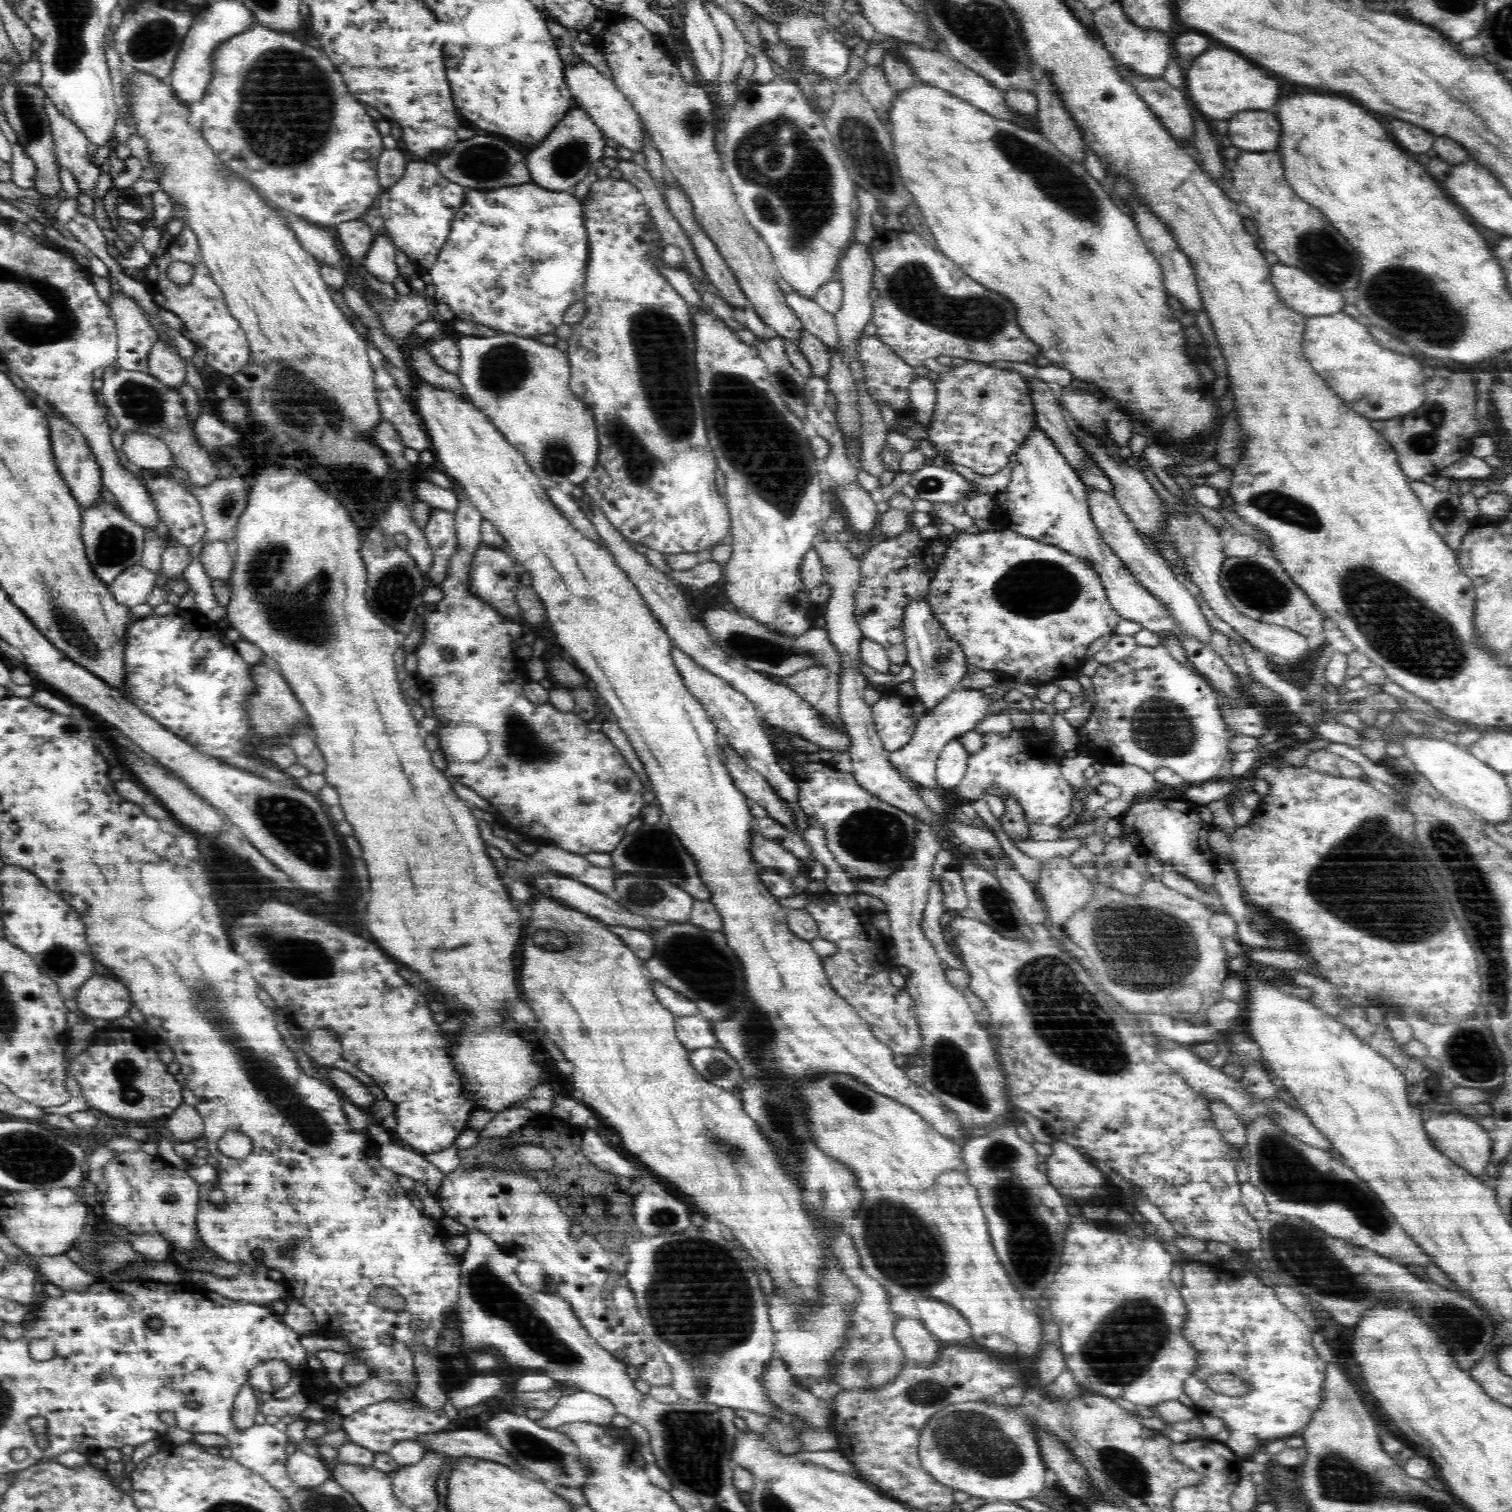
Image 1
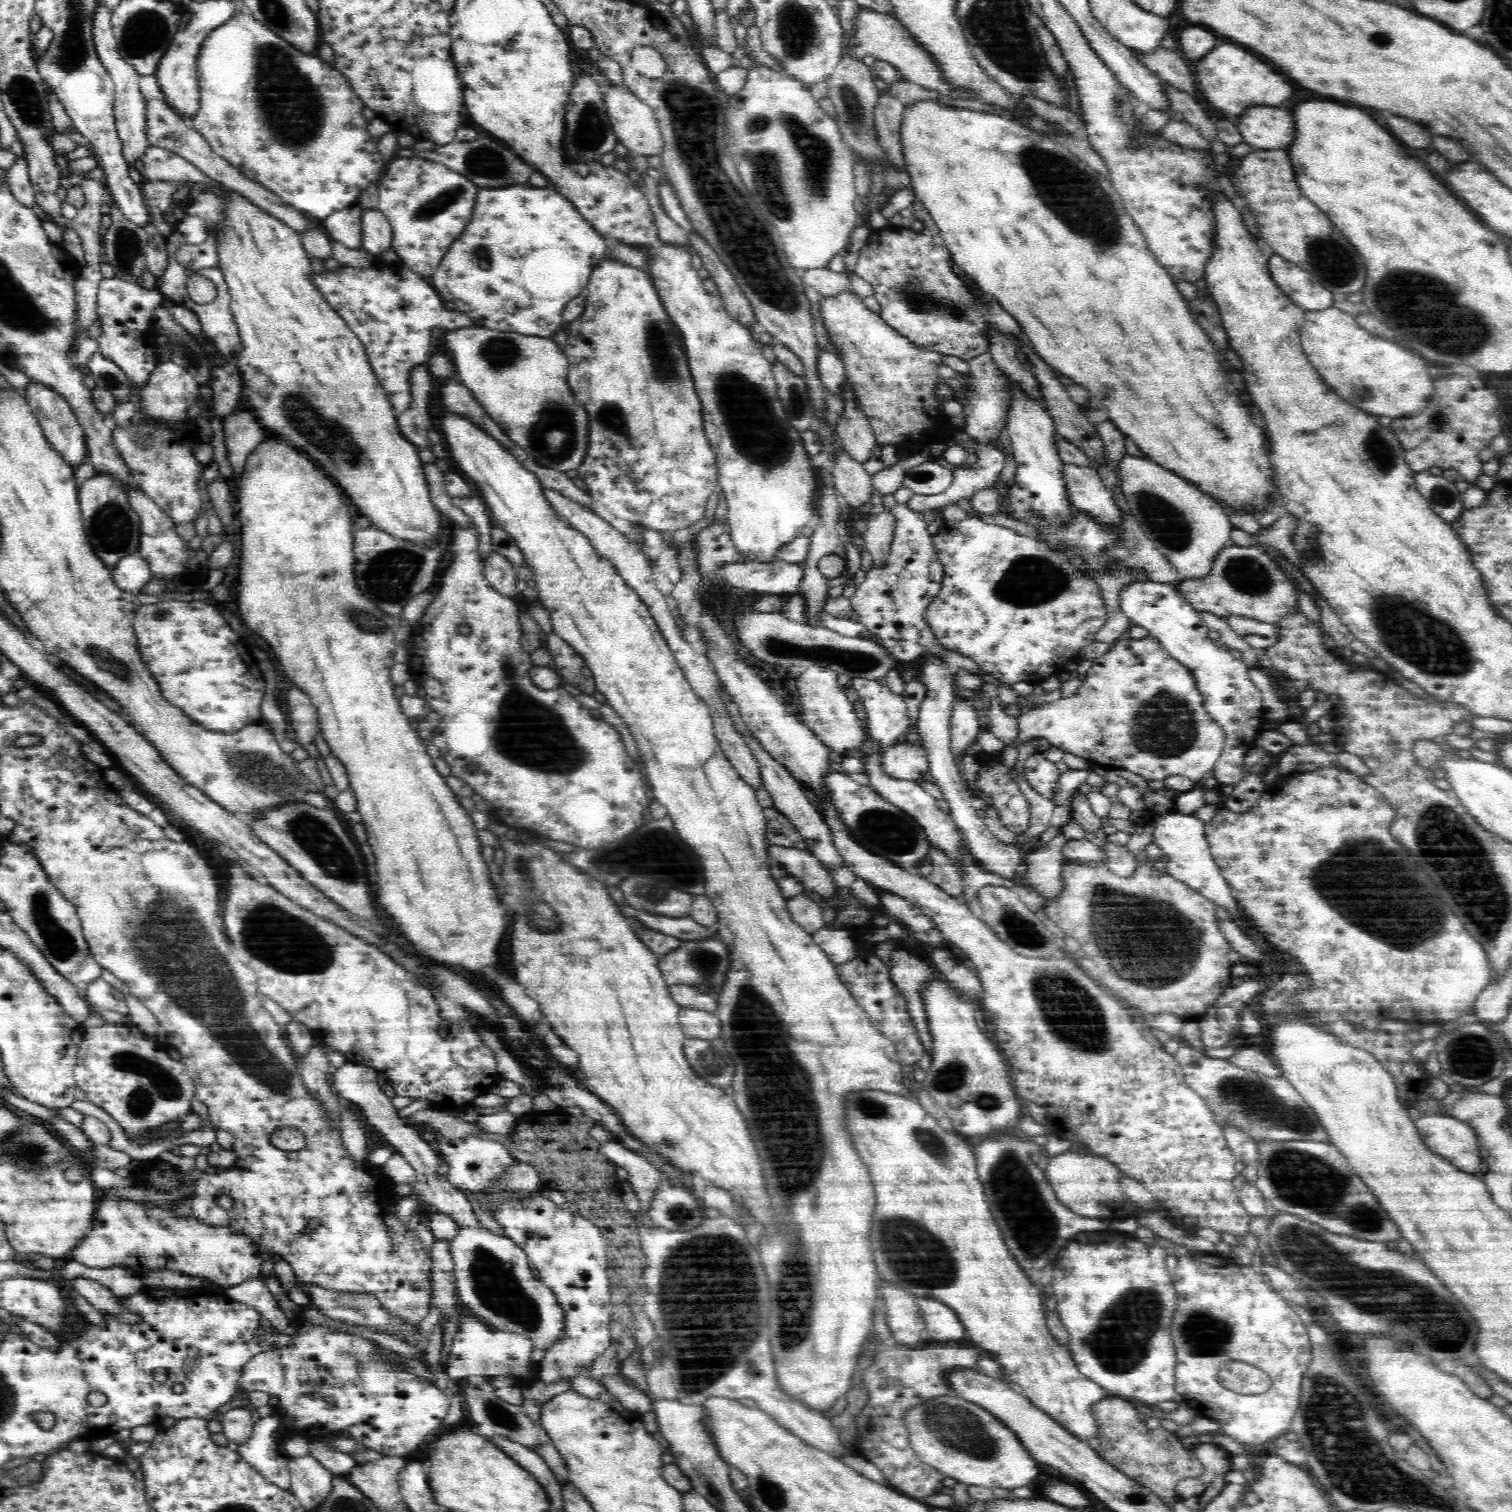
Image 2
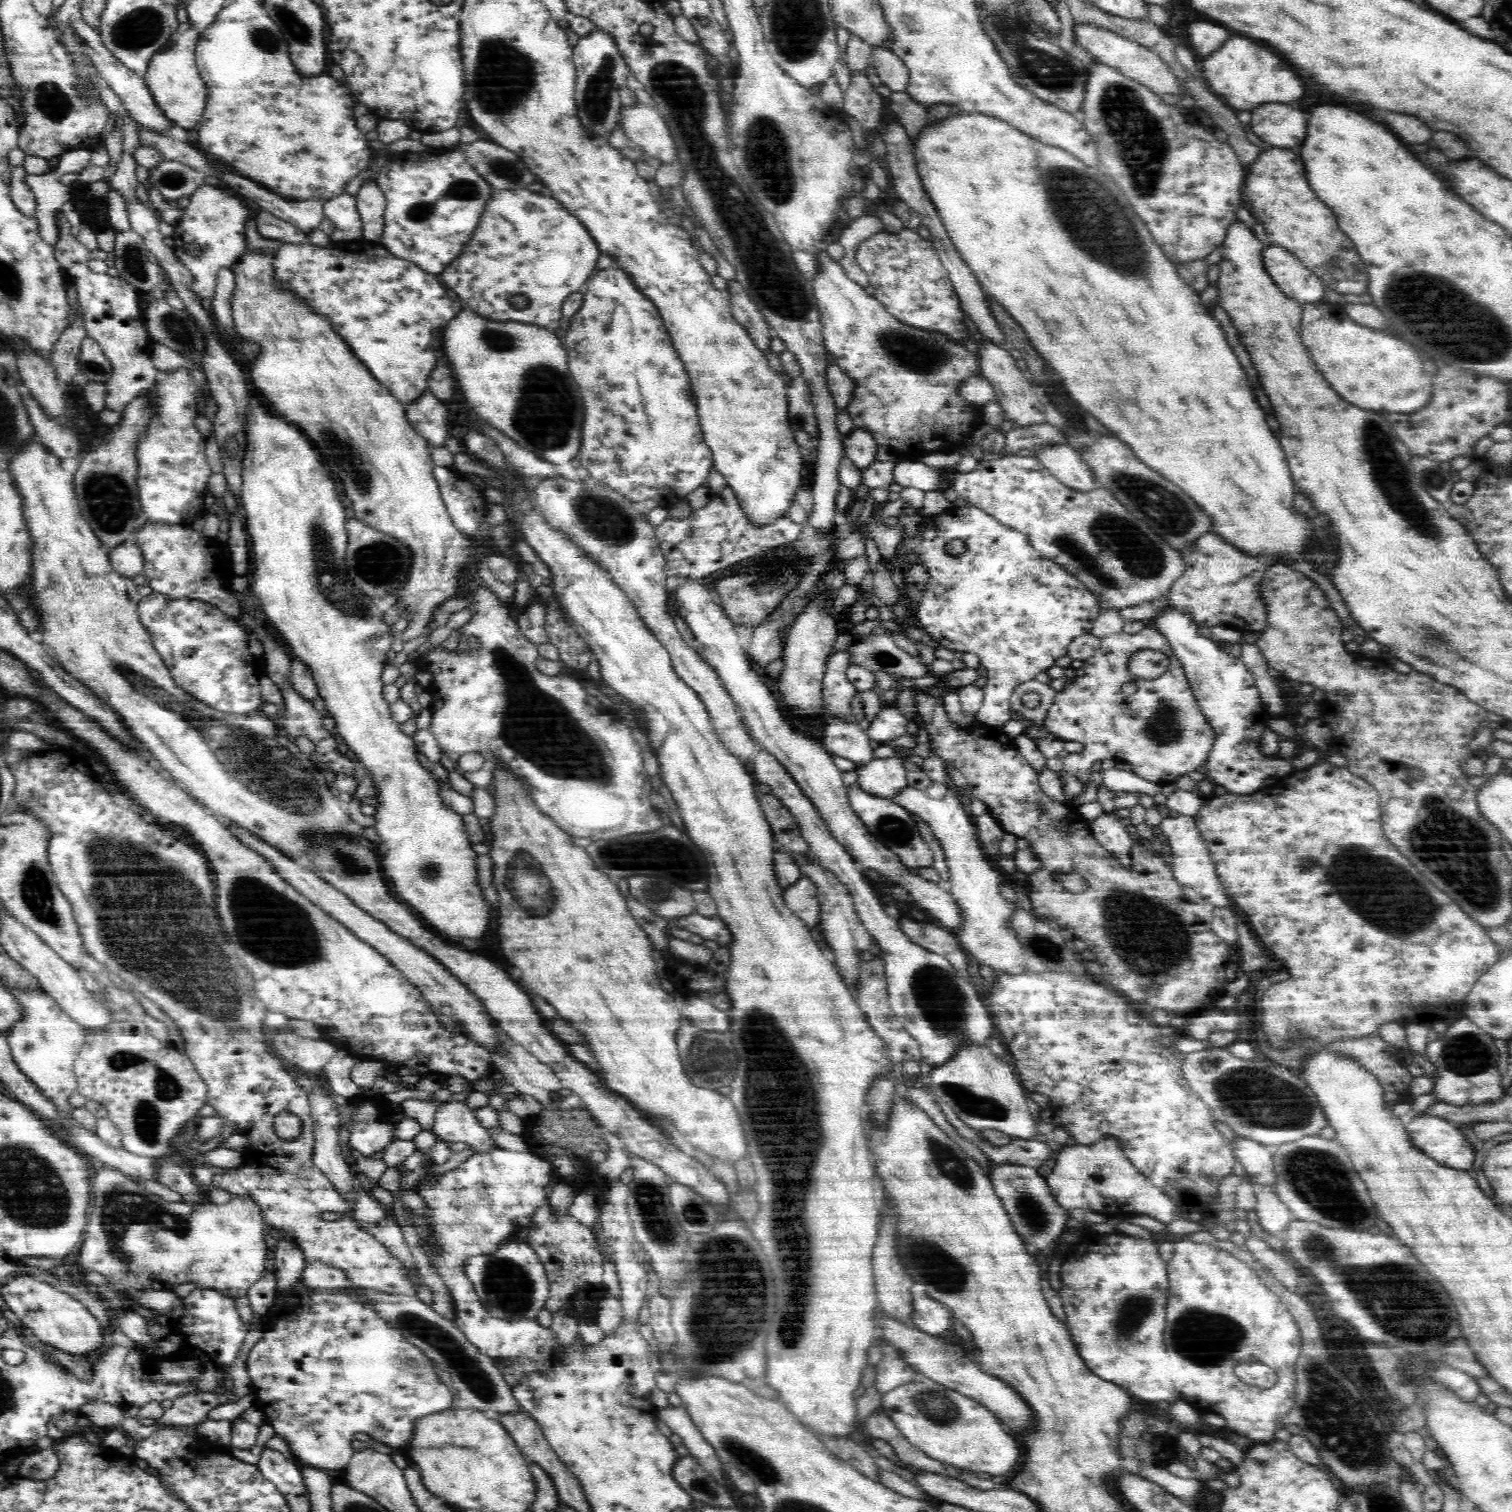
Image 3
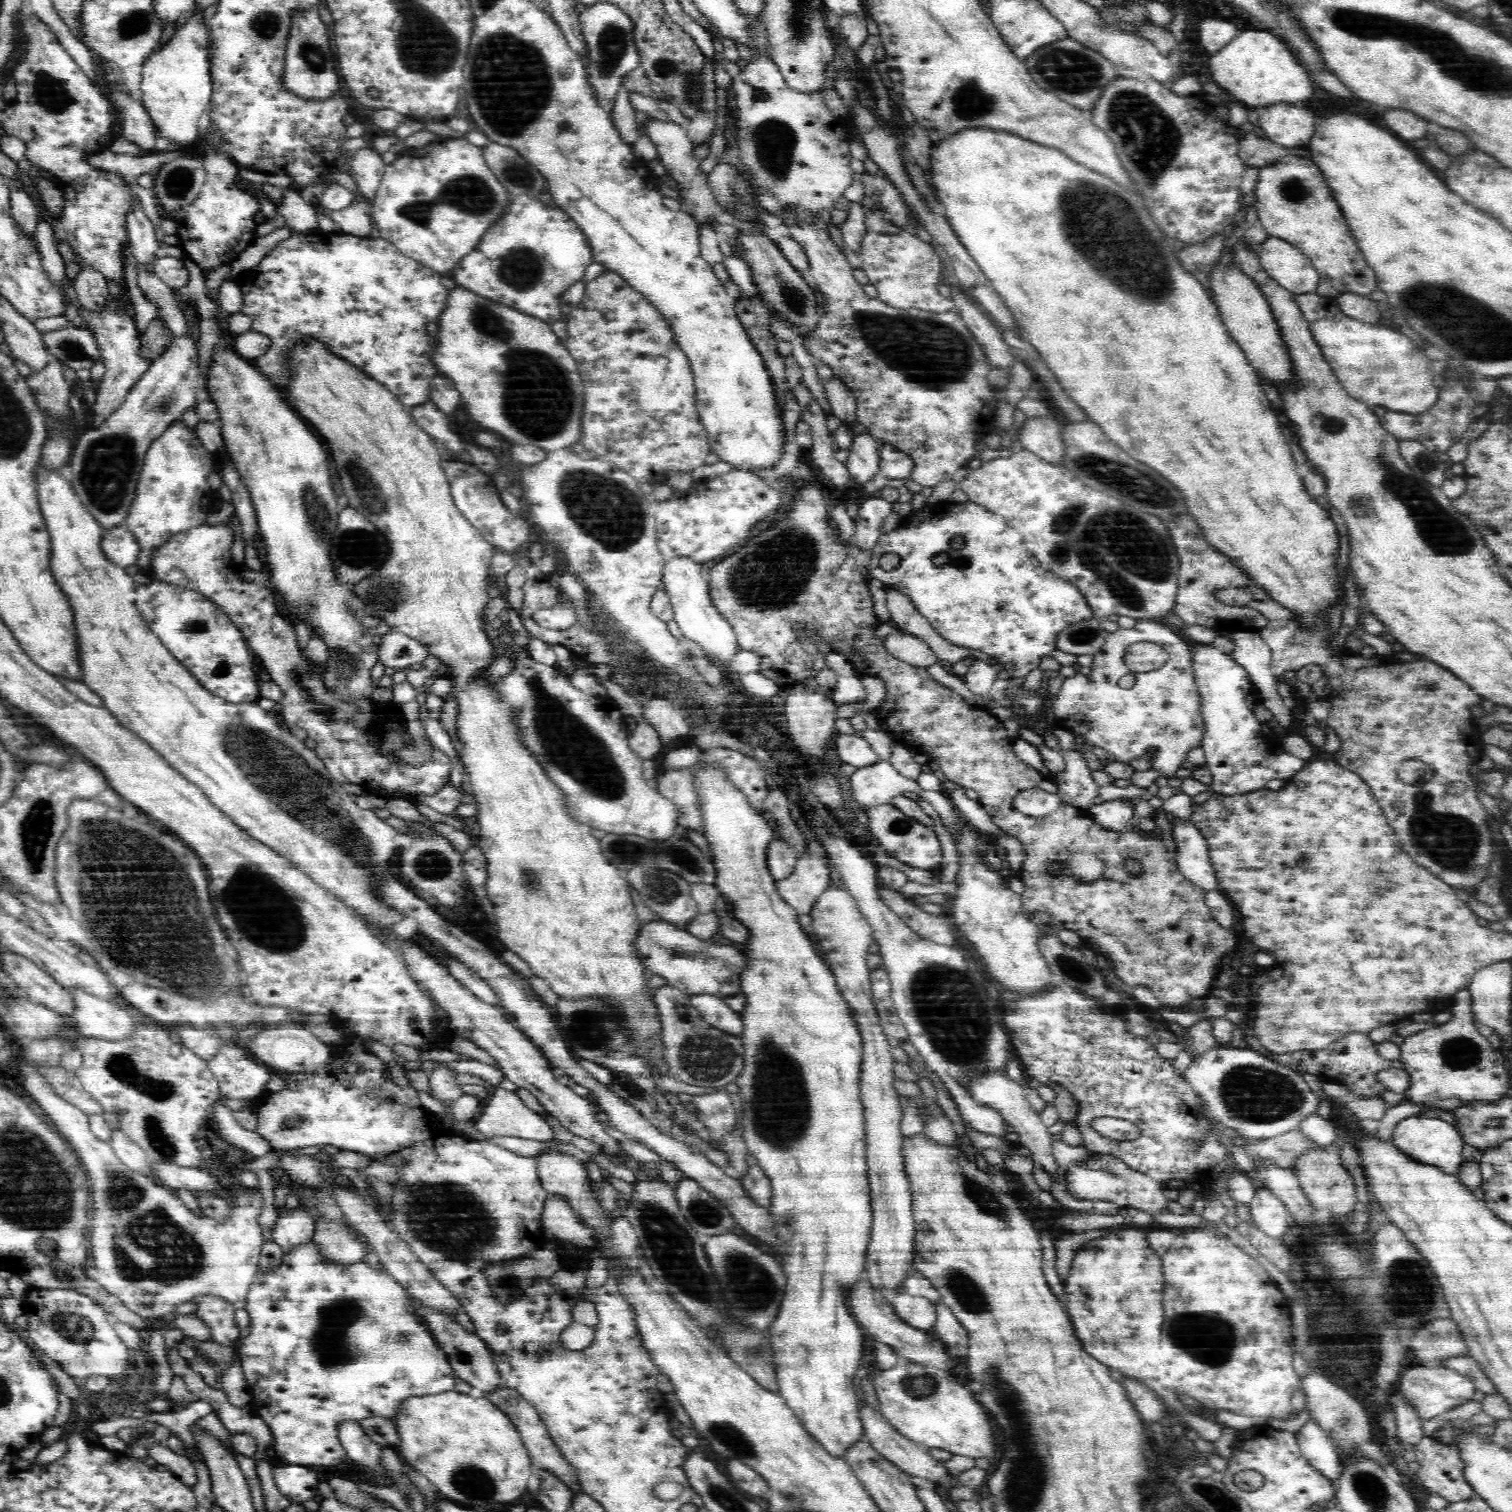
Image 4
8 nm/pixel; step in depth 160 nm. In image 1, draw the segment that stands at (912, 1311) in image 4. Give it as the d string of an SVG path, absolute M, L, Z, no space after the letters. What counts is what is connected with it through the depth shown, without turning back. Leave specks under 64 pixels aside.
M918 1298L918 1312L924 1327L936 1334L940 1342L960 1342L972 1337L972 1328L952 1305L931 1298Z

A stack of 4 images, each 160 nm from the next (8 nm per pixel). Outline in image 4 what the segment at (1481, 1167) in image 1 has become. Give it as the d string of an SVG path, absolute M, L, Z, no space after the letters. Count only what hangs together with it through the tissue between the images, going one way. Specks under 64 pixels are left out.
M1432 1114L1405 1117L1398 1121L1390 1139L1393 1146L1396 1146L1397 1150L1408 1155L1409 1158L1436 1167L1448 1174L1457 1175L1464 1162L1464 1158L1462 1158L1464 1139L1460 1138L1460 1133L1454 1125Z

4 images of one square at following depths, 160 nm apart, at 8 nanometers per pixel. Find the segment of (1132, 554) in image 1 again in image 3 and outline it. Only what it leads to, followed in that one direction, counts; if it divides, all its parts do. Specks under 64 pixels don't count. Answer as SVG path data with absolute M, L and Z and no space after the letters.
M1051 445L1035 448L1038 460L1060 481L1072 488L1096 488L1090 465L1072 446Z

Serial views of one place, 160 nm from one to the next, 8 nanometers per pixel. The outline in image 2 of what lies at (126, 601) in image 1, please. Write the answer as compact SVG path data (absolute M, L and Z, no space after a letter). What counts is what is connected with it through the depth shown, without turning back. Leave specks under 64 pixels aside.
M139 553L120 558L120 562L113 566L113 581L127 592L141 594L142 588L152 580L152 571L144 557Z

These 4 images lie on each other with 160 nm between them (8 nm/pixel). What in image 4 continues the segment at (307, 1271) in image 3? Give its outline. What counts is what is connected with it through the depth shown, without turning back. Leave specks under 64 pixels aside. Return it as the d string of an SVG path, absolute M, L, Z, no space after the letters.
M318 1216L318 1224L314 1223L313 1241L320 1255L324 1257L324 1261L335 1265L351 1265L361 1262L361 1259L367 1255L367 1246L370 1244L359 1230L353 1228L346 1218L344 1220L320 1220L320 1223L319 1218L320 1216Z

